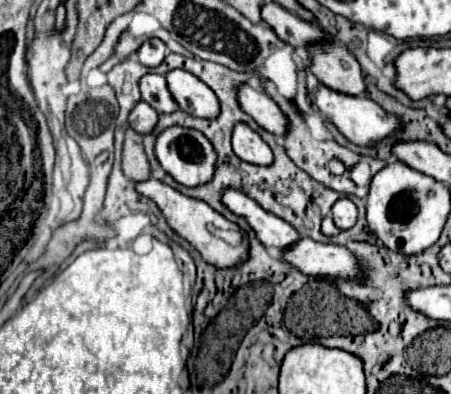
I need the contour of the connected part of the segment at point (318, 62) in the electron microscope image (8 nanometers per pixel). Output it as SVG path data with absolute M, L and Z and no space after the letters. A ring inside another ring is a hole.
M333 39L333 47L329 47L329 51L321 51L321 47L307 47L307 49L313 53L311 71L325 87L355 97L367 93L363 71L355 55L349 53L345 45Z

